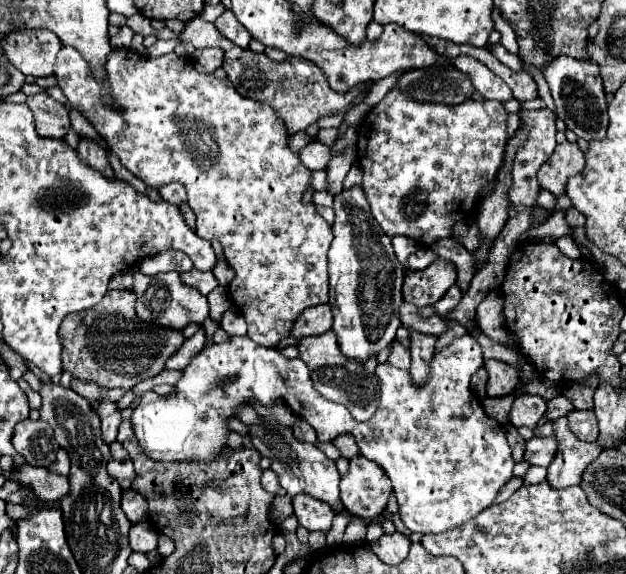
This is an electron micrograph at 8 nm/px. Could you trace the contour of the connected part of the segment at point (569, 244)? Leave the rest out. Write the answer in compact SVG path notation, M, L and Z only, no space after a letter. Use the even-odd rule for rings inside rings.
M564 236L564 238L558 238L558 240L556 240L556 246L558 246L568 258L572 258L572 260L574 260L574 258L580 258L578 246L572 242L572 238L566 238L566 236Z

